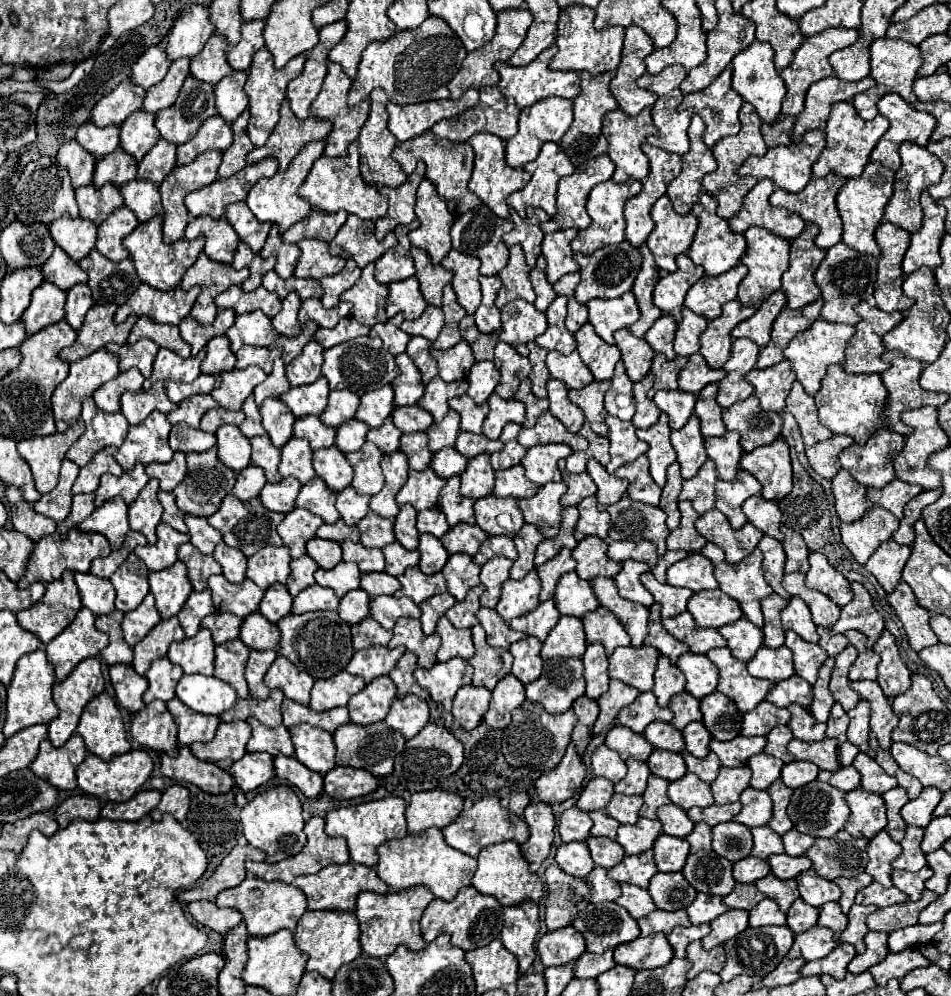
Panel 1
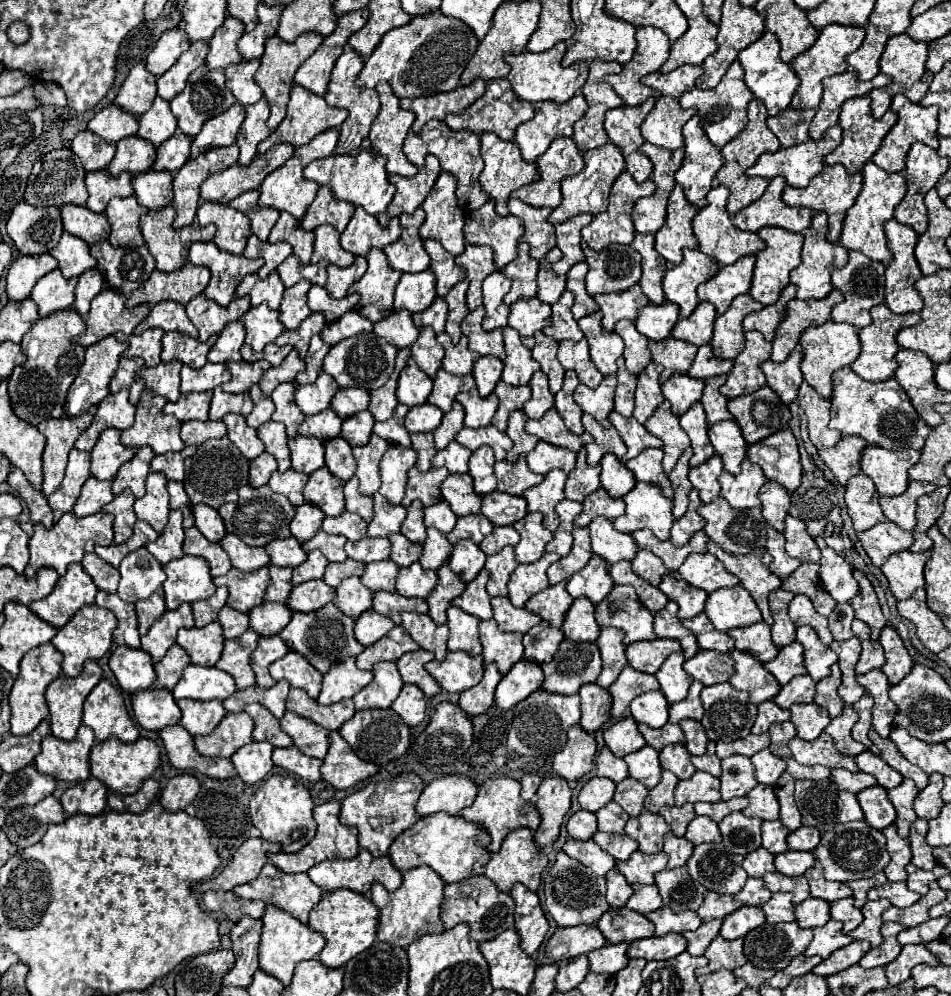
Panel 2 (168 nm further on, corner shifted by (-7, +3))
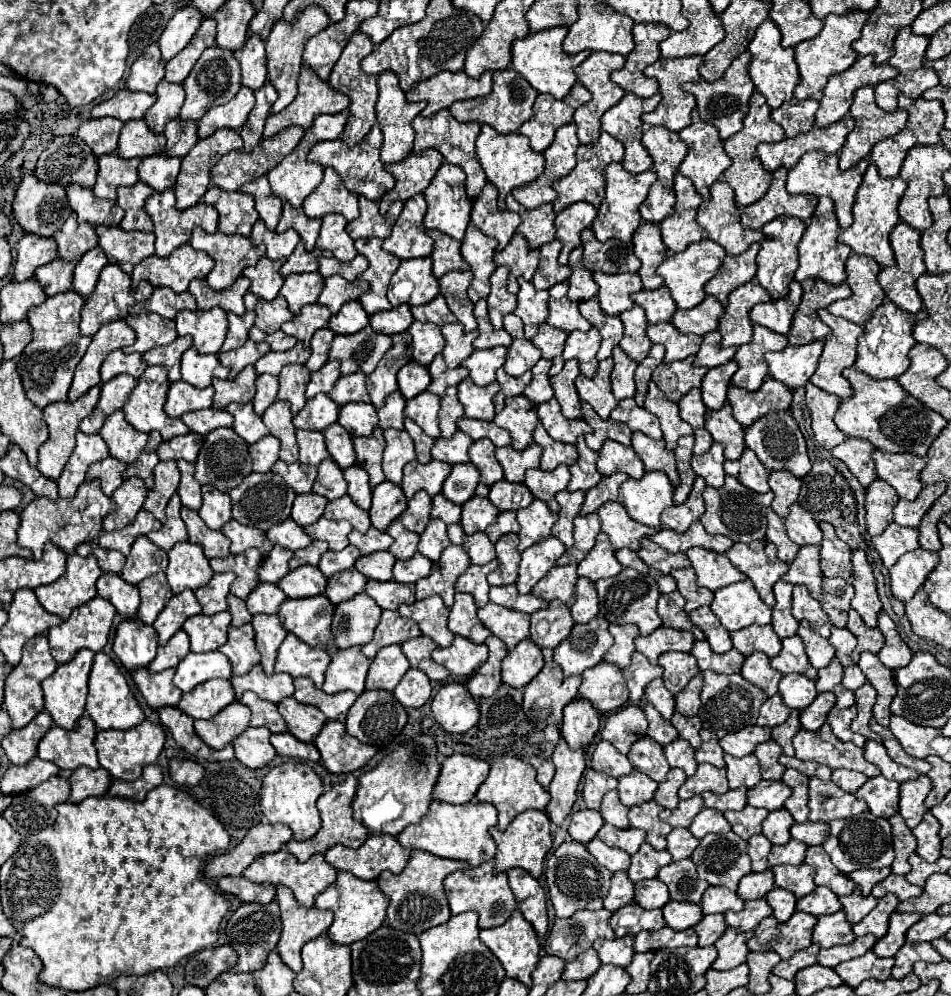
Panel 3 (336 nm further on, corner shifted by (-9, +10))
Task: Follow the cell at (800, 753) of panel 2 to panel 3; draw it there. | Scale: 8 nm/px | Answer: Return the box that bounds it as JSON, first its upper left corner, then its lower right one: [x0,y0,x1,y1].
[792,724,880,778]

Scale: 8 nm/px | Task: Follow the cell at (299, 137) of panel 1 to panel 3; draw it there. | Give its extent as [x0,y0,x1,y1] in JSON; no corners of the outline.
[264,64,350,138]

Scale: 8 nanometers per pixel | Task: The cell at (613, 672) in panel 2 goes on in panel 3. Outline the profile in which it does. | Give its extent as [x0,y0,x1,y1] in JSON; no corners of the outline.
[604,624,640,668]

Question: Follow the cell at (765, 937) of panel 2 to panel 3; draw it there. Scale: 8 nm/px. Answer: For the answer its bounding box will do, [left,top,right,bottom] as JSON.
[748,912,818,960]

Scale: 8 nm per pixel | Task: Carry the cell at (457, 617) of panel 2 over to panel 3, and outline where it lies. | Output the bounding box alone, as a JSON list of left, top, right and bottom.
[448,592,490,644]

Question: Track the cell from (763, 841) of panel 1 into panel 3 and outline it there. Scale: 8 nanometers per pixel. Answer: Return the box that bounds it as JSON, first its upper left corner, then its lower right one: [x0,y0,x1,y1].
[762,808,794,844]

